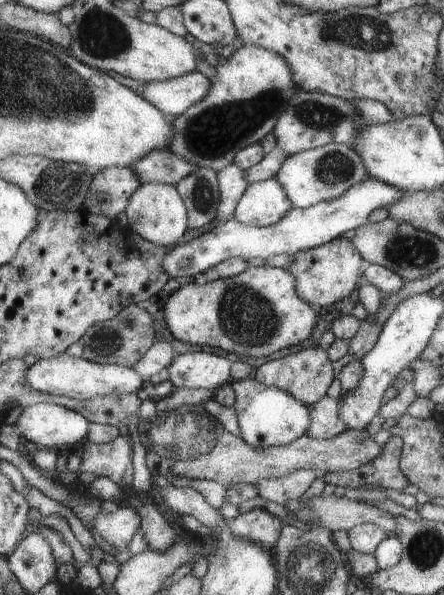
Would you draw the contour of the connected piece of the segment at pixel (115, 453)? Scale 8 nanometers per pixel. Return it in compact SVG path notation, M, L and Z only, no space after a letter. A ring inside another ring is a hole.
M129 433L122 434L107 444L86 441L83 446L83 460L79 474L91 472L97 476L107 476L116 481L121 489L129 492L133 481L133 442Z

